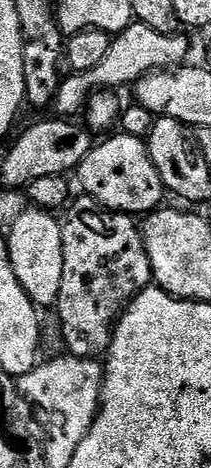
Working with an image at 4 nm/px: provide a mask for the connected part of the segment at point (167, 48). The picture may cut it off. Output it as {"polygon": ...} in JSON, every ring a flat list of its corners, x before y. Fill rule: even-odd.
{"polygon":[[134,21,130,26,115,34,110,40,108,54,100,60,96,69,70,73,63,78,58,86,58,95,55,96,52,107,59,116,74,117,83,110,94,92,103,89,121,89,120,87,136,83,143,75,151,71,165,71,173,69,187,62,186,54,190,51,190,43,182,33,165,35,156,29,148,29,148,25]]}

